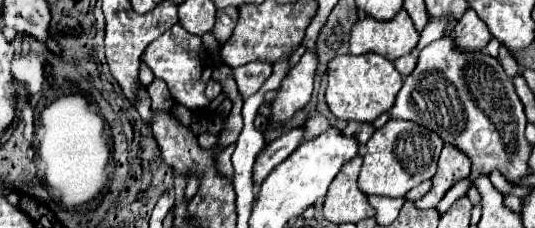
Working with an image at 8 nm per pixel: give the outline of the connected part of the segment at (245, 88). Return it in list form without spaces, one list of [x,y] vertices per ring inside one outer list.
[[[250,62],[242,68],[234,68],[234,78],[238,82],[240,96],[248,98],[256,94],[270,74],[272,74],[272,66],[266,62]]]

